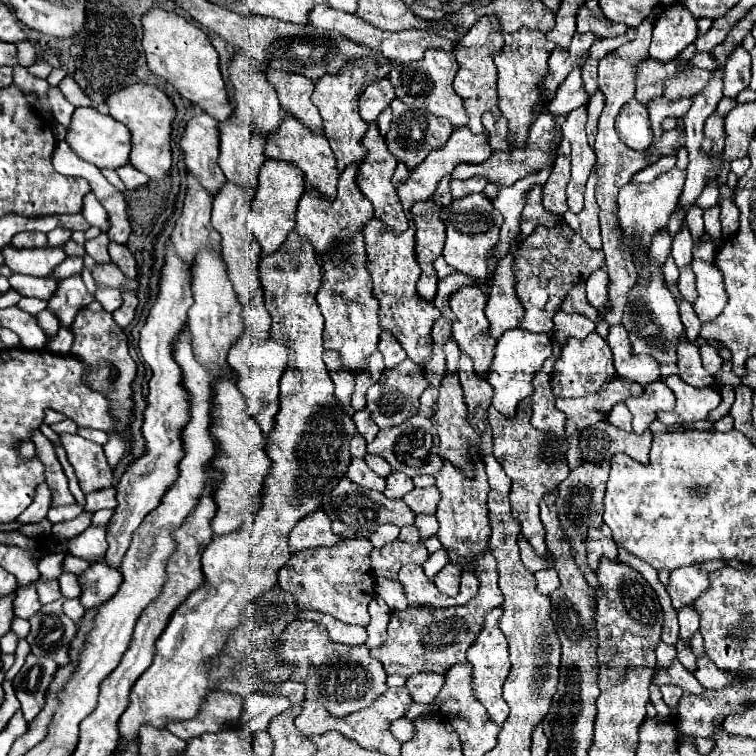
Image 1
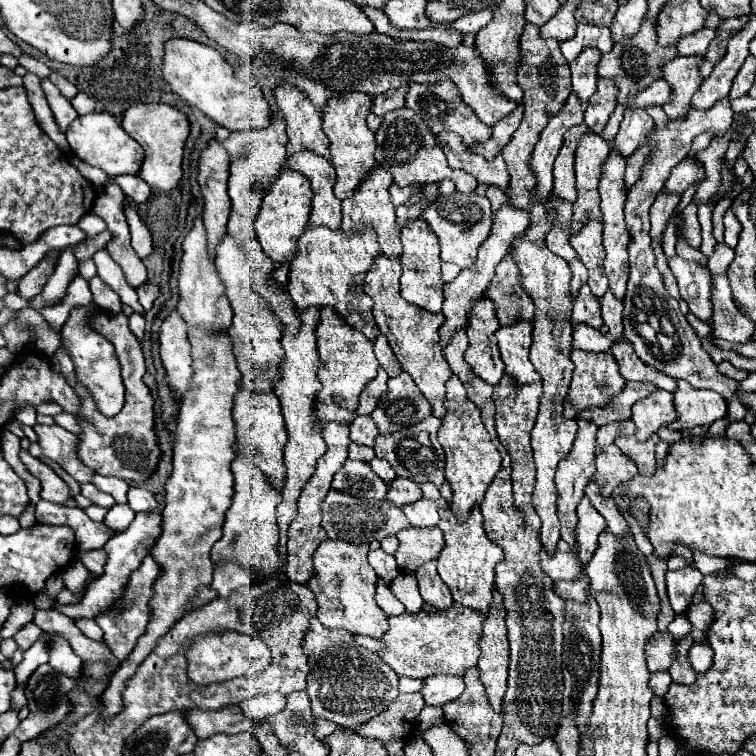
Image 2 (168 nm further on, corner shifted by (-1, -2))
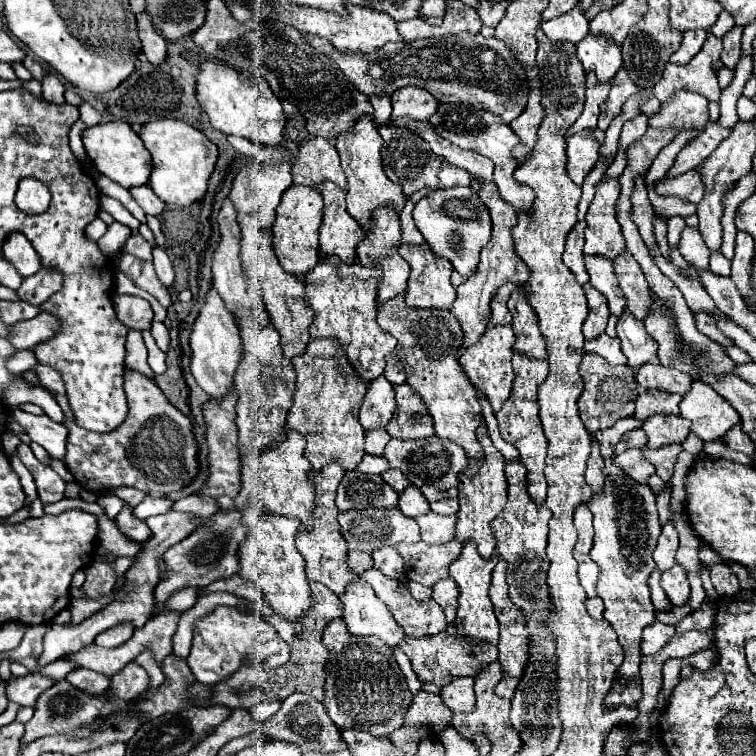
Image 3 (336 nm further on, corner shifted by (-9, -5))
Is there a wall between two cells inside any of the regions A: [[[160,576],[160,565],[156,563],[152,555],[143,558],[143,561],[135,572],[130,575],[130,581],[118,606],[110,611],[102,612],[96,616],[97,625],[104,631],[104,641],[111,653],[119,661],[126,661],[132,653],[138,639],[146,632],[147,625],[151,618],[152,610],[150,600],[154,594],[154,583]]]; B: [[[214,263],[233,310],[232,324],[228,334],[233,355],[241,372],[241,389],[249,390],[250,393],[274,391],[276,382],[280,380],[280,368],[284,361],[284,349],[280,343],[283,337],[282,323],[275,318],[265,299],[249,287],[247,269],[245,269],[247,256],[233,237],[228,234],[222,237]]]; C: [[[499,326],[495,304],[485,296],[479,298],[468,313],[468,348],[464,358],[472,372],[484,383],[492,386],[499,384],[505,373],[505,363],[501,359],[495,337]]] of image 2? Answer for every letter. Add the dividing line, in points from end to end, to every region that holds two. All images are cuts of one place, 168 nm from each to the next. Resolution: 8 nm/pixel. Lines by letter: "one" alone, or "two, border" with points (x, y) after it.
A: one
B: one
C: one

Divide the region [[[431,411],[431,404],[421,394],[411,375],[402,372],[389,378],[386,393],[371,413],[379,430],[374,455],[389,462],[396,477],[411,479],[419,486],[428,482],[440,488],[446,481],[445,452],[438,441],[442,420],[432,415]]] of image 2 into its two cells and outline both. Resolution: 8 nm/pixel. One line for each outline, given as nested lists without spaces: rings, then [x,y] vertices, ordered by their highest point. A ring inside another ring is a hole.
[[[402,372],[387,381],[386,393],[371,417],[380,435],[391,435],[418,425],[431,413],[431,404],[421,394],[411,375]]]
[[[428,415],[418,425],[407,427],[391,435],[380,435],[375,439],[374,455],[379,459],[391,464],[396,477],[411,479],[419,486],[424,483],[431,483],[436,487],[442,487],[445,483],[445,452],[438,441],[438,432],[442,425],[442,420],[435,415]]]

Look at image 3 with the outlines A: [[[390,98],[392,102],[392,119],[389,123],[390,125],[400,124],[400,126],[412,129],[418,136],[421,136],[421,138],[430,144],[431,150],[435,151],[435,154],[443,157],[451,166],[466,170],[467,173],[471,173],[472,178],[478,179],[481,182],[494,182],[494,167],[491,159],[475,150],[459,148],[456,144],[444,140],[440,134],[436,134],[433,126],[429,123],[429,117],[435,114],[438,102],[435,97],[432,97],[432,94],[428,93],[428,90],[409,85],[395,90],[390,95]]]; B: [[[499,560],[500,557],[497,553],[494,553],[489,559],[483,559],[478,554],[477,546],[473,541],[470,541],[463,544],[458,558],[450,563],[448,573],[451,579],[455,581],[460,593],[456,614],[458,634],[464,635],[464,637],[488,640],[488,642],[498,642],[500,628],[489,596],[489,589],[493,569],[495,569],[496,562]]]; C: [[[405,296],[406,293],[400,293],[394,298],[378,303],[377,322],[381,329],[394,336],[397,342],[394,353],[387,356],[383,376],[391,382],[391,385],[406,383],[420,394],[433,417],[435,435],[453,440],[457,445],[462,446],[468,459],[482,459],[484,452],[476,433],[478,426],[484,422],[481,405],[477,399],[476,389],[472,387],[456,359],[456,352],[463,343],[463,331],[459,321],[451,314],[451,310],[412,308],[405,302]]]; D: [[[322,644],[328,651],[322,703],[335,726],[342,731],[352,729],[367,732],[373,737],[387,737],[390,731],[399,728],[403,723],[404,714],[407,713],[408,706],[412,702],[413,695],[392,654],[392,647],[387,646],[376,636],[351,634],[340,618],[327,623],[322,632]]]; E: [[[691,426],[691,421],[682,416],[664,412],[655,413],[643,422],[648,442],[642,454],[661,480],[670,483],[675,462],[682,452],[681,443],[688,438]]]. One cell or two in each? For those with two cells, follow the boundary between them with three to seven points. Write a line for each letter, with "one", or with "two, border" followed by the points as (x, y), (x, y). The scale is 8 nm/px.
A: two, border (392, 119), (397, 120), (400, 117), (410, 117), (418, 120), (426, 119), (428, 121)
B: one
C: two, border (394, 353), (397, 354), (404, 368), (406, 382)
D: one
E: two, border (680, 443), (666, 443), (654, 448), (646, 447)

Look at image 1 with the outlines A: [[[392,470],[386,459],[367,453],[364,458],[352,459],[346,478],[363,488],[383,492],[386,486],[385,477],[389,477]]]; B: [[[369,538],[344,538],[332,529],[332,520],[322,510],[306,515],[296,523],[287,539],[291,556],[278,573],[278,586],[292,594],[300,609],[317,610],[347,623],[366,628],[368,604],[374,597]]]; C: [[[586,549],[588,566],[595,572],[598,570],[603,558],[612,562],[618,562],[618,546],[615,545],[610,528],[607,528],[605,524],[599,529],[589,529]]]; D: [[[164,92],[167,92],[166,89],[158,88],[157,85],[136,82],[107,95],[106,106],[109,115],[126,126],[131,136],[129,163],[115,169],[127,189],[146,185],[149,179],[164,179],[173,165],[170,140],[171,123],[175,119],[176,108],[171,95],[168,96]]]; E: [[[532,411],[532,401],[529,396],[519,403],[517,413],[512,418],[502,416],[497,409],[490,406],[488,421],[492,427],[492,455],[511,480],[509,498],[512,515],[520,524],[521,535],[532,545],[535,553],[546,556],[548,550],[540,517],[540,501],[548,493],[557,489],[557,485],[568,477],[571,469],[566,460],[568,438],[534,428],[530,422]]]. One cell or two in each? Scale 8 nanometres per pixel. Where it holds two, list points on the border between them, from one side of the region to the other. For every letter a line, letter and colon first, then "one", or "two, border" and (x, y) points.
A: two, border (363, 458), (379, 476), (384, 478)
B: two, border (344, 539), (331, 546), (304, 548), (291, 553)
C: one
D: two, border (129, 161), (139, 170), (149, 178)
E: one

